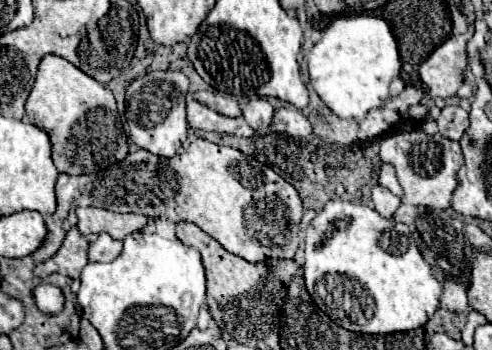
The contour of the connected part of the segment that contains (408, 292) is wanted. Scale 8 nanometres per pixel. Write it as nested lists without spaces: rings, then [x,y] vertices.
[[[331,200],[317,214],[305,236],[303,278],[313,302],[341,328],[361,334],[391,334],[407,332],[423,326],[441,302],[441,284],[433,278],[431,266],[421,258],[405,224],[383,218],[377,210],[365,204]]]

